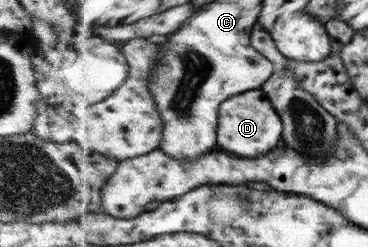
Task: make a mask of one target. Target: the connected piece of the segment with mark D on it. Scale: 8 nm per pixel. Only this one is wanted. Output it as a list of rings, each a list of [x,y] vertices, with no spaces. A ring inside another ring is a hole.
[[[248,90],[246,93],[229,97],[220,106],[218,149],[243,158],[257,158],[279,146],[283,129],[283,119],[263,90]]]

